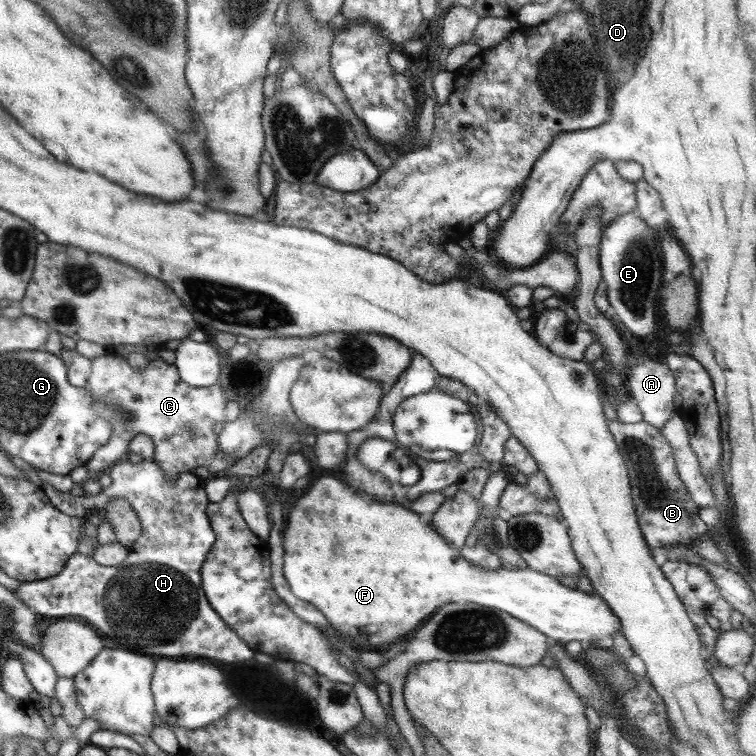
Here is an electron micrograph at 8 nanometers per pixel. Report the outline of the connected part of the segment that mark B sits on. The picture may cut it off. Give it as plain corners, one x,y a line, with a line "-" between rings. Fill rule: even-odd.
607,420
607,426
627,469
631,502
647,547
691,546
704,534
707,526
699,519
699,507
690,499
678,477
675,459
667,441
658,429
642,420
633,424

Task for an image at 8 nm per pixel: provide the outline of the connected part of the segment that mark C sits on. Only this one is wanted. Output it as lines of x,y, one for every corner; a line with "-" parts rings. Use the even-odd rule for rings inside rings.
63,349
58,357
66,364
67,382
75,388
87,391
94,400
92,409
104,418
112,428
108,441
100,446
89,459
85,467
97,470
100,474
106,472
109,465
115,463
121,454
127,452
128,440
135,434
146,434
153,443
152,461
163,471
164,477
173,482
181,473
193,472
197,466
205,466
209,473
224,471
239,458
224,453
218,445
218,434
227,417
227,392
221,386
211,385
207,388
193,388
180,380
176,366
165,363
162,359
148,360
142,369
131,368
127,361
118,355
103,354
93,359
83,357
79,353
-
183,424
193,424
195,434
185,432

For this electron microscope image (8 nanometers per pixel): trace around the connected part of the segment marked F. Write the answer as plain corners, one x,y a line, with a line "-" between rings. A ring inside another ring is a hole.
323,476
323,478
315,480
315,482
307,488
307,492
305,492
301,498
295,500
291,512
287,514
287,526
285,526
285,530
283,530
283,568
281,568
281,570
283,570
283,576
285,576
285,582
287,582
287,586
291,588
291,592
293,592
295,598
313,604
313,606
329,620
329,624
331,624
335,630
339,630
341,634
345,634
345,636
359,636
359,632
363,632
363,630
367,628
369,636
371,636
371,634
373,634
373,636
379,636
379,638
383,636
385,642
395,642
395,640
399,638
399,634
405,636
407,632
415,630
429,614
433,614
433,610
437,610
439,606
449,604
449,602
455,605
460,603
474,603
475,605
485,608
499,610
500,612
509,614
512,618
528,624
531,628
538,630
541,634
544,634
548,640
561,644
571,642
571,640
577,640
579,642
589,641
590,643
605,644
608,646
611,640
611,634
616,630
620,630
619,620
609,611
607,605
605,605
597,594
589,594
578,589
572,590
571,588
566,588
555,580
555,578
535,572
535,570
531,570
531,568
528,567
523,568
523,570
507,570
507,568
499,566
497,570
481,570
481,568
473,566
471,562
467,562
467,560
459,554
461,550
453,546
453,544
449,544
447,539
442,537
432,527
429,521
430,519
428,517
415,514
399,503
387,502
387,504
385,504
385,502
373,502
373,500
369,500
367,496
361,498
361,496
357,496
355,492
351,492
345,484
341,484
339,480
335,480
335,478
331,478
331,476

